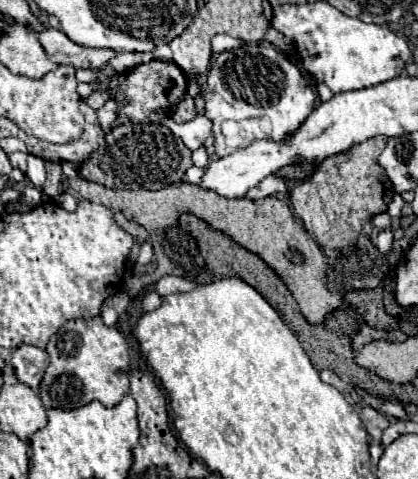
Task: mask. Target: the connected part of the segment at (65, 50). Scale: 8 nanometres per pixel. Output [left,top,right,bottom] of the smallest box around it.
[37,27,117,71]

